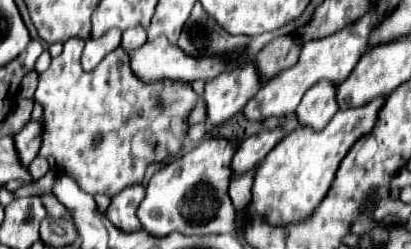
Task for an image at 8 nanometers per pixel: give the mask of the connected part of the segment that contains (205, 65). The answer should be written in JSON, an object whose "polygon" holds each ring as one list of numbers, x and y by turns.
{"polygon":[[155,38,155,40,147,40,141,48,135,48,129,52,131,58,131,68,137,76,145,78,145,80,153,80,153,78,173,78,179,82,193,82,193,80,209,80,215,78,217,74,221,74,221,70,225,70,225,64,231,60,229,56,215,56,215,58,191,58,187,56,183,50,179,50,177,46,169,46,165,42,165,38]]}

